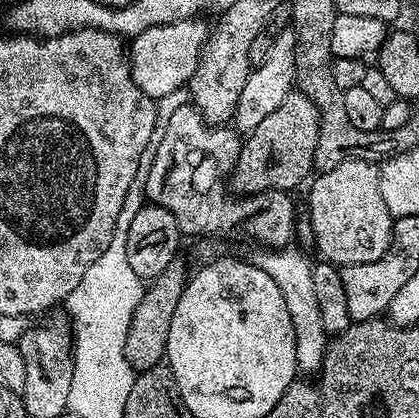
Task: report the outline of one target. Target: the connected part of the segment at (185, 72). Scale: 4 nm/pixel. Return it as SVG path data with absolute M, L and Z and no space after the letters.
M197 16L170 24L162 24L154 28L146 28L146 32L142 32L136 38L131 39L132 79L134 84L138 84L138 88L142 88L142 92L146 92L146 96L150 96L154 100L161 100L160 98L170 97L175 90L181 89L183 91L187 87L198 68L198 60L204 51L204 41L208 39L210 33L209 23L204 23L202 19L203 17Z

